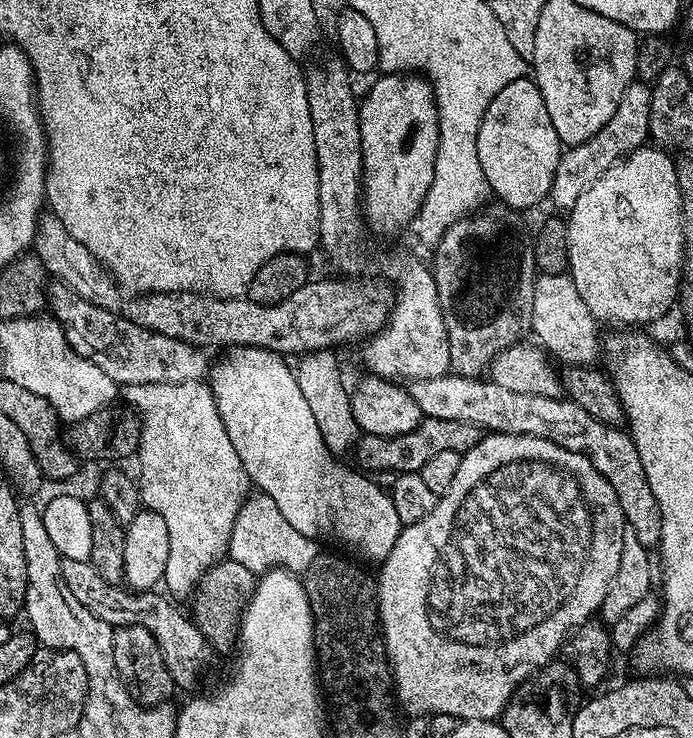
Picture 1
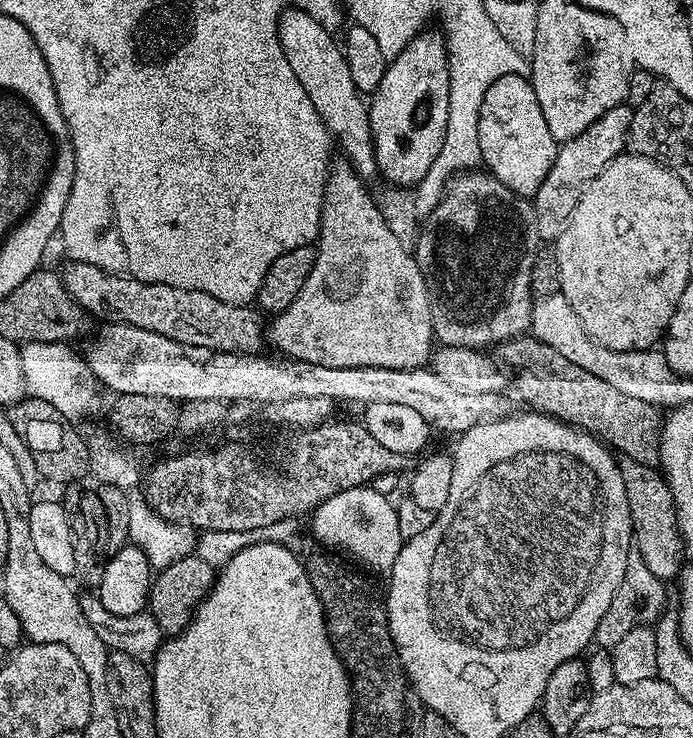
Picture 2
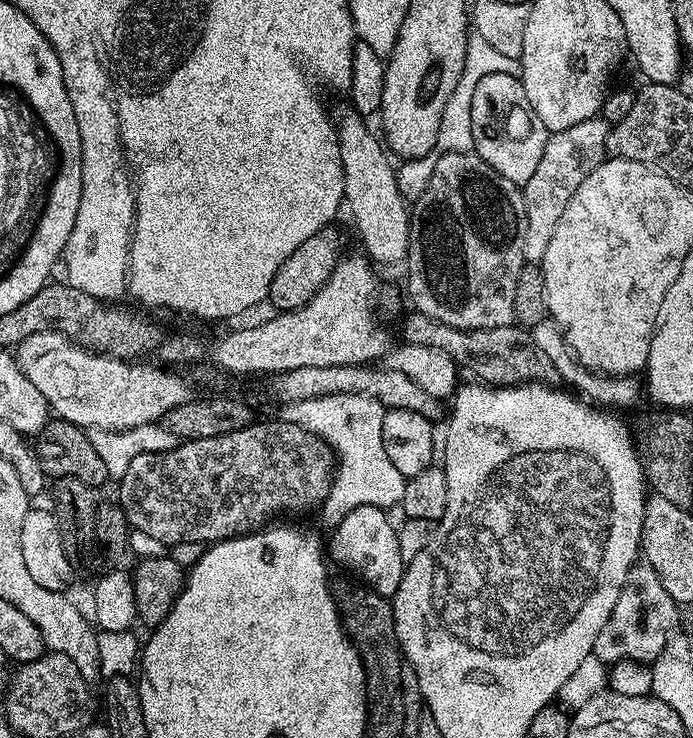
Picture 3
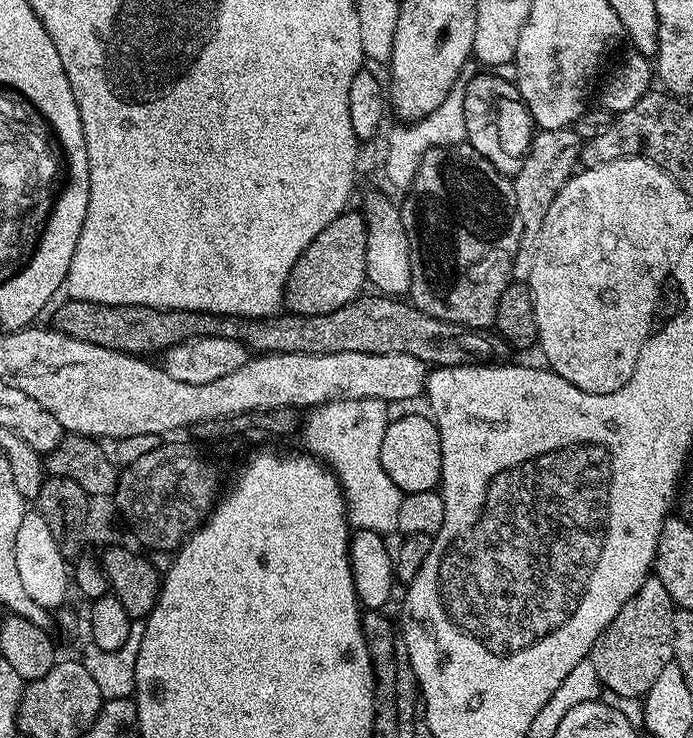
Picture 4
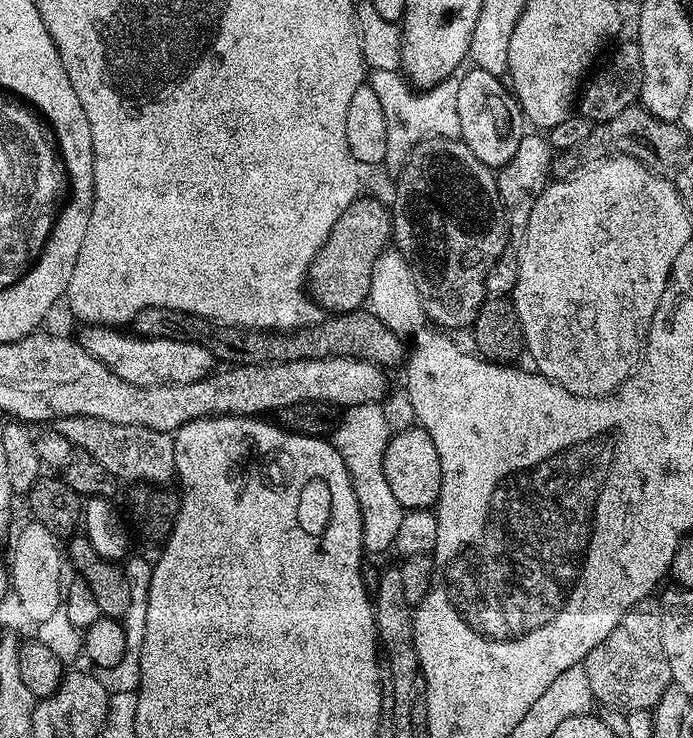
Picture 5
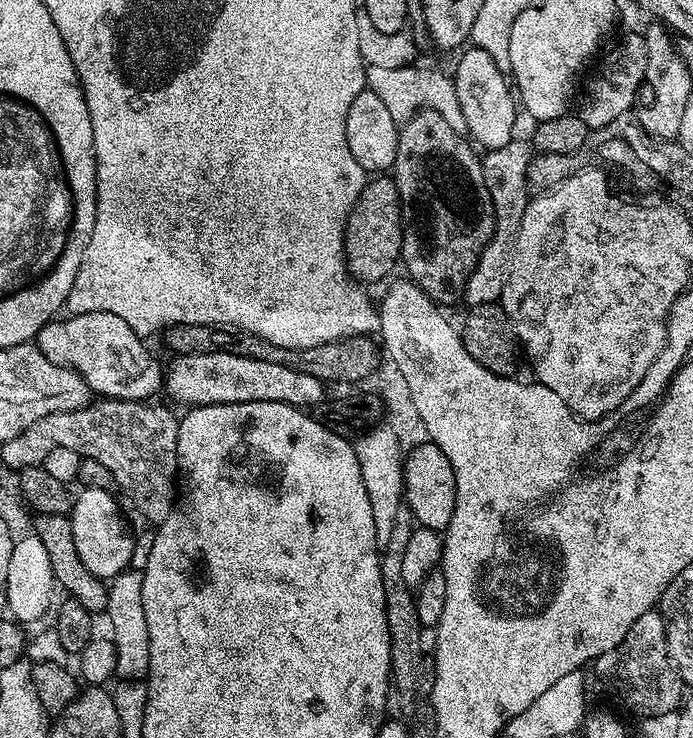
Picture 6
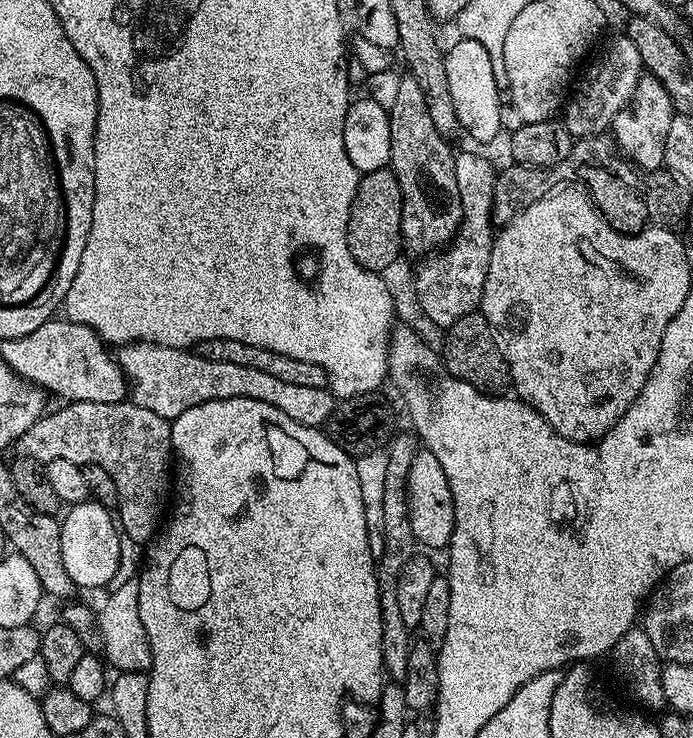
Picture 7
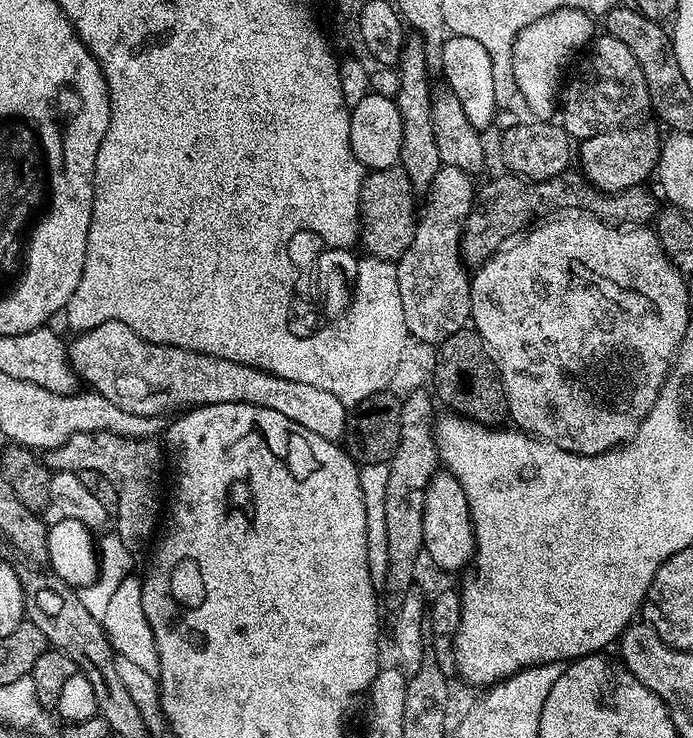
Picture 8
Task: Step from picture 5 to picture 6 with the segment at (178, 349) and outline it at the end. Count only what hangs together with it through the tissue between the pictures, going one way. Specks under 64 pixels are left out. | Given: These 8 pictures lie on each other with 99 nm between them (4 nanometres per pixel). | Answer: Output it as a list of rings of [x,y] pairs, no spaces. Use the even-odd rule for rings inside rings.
[[[91,312],[90,314],[78,314],[77,316],[68,314],[63,318],[51,320],[43,330],[41,330],[34,341],[37,348],[50,362],[60,364],[64,368],[72,368],[92,389],[97,397],[110,400],[138,400],[148,402],[152,396],[164,387],[165,369],[154,357],[148,353],[145,341],[118,314],[106,314],[105,312]]]

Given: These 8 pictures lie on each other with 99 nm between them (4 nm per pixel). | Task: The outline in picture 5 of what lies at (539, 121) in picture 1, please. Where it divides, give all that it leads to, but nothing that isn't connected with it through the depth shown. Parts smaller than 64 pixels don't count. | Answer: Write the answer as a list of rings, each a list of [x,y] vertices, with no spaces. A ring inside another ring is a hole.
[[[475,66],[469,67],[465,76],[459,77],[458,86],[458,122],[460,139],[476,157],[488,168],[505,168],[514,158],[520,145],[520,137],[525,135],[526,121],[524,113],[509,85],[501,77],[490,74]]]

